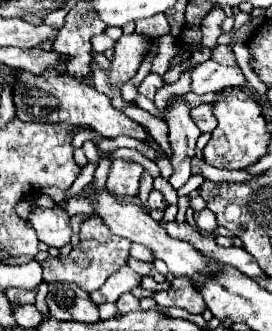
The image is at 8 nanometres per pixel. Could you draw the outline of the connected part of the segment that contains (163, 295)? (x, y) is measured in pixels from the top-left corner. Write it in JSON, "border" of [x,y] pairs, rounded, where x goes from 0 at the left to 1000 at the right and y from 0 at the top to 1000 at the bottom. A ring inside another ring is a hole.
{"border":[[[643,837],[629,867],[614,879],[592,879],[592,885],[563,885],[518,864],[493,867],[482,885],[511,903],[563,900],[585,921],[673,927],[695,946],[746,946],[761,934],[746,897],[732,897],[732,879],[717,879],[695,837]]]}

